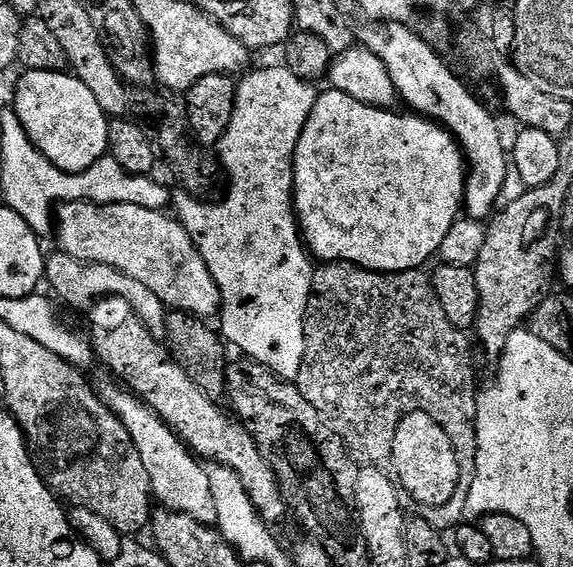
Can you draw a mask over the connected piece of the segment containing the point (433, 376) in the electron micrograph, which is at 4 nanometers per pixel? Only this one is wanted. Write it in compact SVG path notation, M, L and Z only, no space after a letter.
M352 263L317 266L304 318L304 336L304 364L298 380L302 397L321 411L361 460L368 459L364 461L372 465L388 463L394 449L395 430L405 412L425 411L449 434L457 451L461 476L473 475L478 413L476 367L472 364L474 343L451 323L435 291L433 276L427 270L368 271Z

